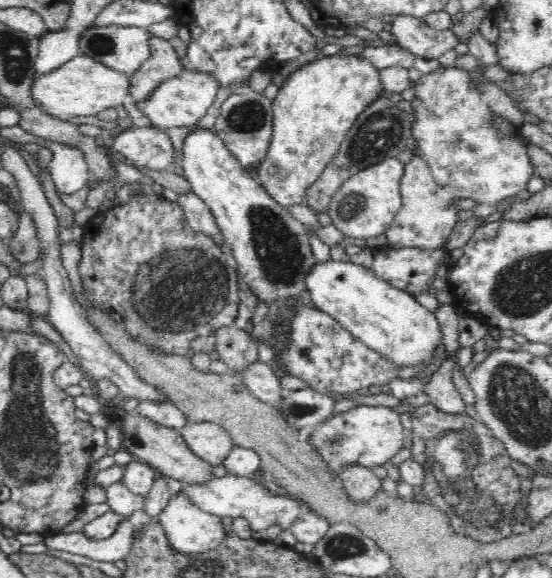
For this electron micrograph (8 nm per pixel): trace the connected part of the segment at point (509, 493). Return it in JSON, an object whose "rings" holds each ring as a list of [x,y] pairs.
{"rings":[[[433,404],[415,408],[411,422],[411,458],[424,467],[422,494],[431,500],[432,505],[447,514],[456,533],[482,543],[492,543],[513,536],[512,524],[517,521],[517,518],[512,519],[513,512],[523,496],[520,493],[520,476],[512,470],[508,453],[493,432],[478,418],[466,413],[444,413]]]}

